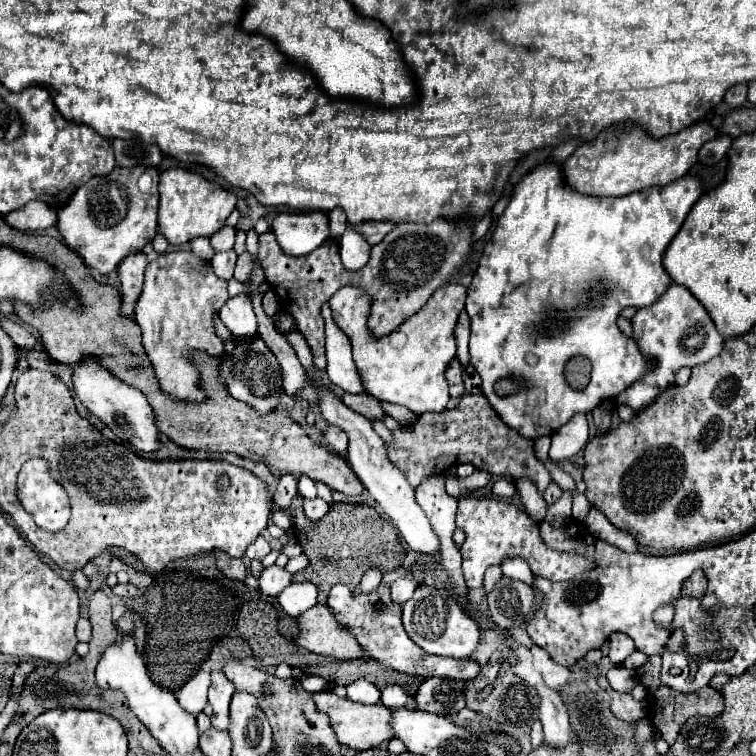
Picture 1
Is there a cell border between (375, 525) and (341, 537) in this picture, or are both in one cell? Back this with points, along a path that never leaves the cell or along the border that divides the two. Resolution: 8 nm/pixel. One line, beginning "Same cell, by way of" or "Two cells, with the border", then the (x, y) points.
Same cell, by way of (345, 531)

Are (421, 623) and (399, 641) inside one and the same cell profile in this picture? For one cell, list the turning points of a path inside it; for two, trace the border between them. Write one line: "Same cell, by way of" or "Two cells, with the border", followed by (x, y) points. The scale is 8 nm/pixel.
Two cells, with the border (402, 606), (401, 620), (404, 629), (408, 637), (422, 647), (424, 651), (427, 651), (430, 655), (453, 657), (456, 659), (472, 658)

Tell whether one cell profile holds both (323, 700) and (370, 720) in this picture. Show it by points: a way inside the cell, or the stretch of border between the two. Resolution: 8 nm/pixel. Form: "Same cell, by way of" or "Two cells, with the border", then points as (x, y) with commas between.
Same cell, by way of (347, 710)

